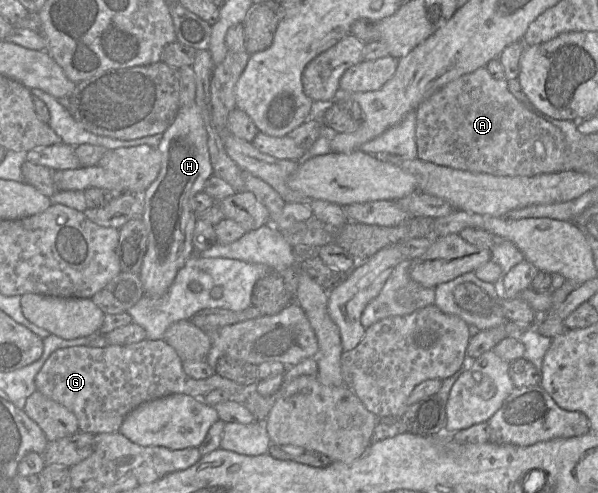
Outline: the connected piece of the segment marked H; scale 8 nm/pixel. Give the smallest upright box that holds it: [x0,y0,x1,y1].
[139,102,214,297]

